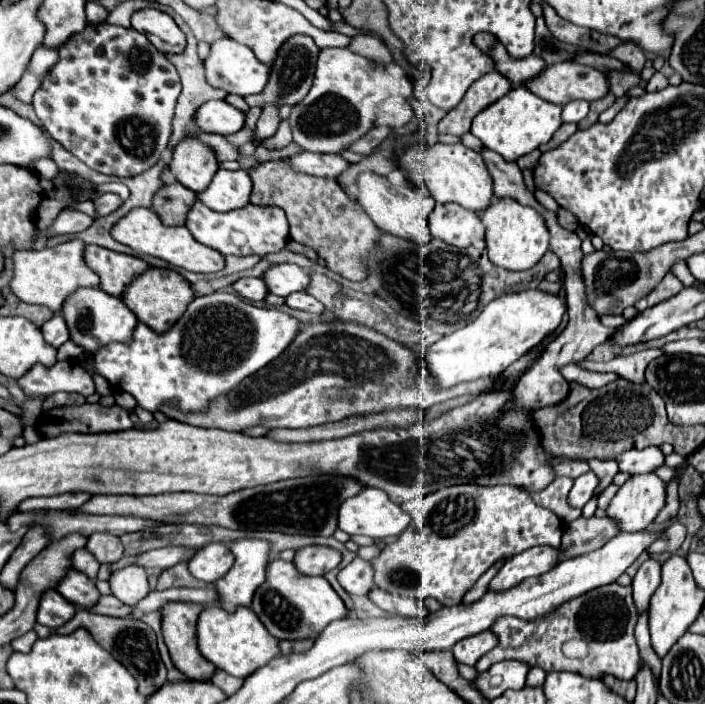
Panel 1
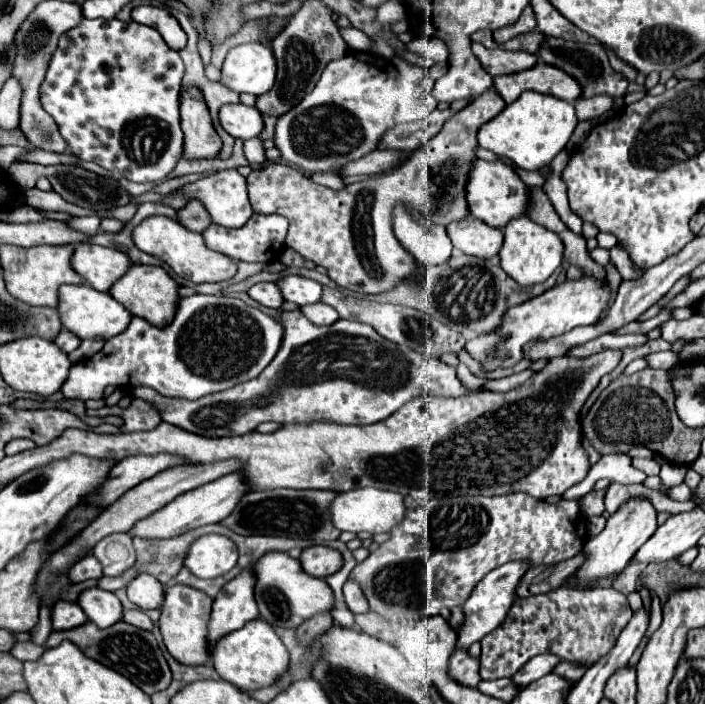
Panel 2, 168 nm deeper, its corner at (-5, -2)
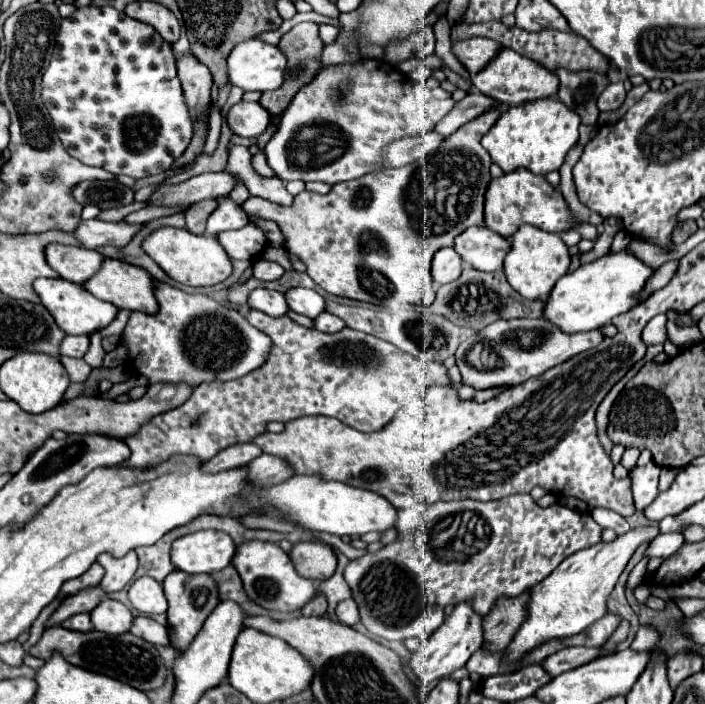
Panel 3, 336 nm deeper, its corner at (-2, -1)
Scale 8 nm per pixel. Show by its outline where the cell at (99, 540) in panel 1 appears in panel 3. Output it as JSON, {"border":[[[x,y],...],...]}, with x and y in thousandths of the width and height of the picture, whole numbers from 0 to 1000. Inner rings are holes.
{"border":[[[190,781],[182,784],[176,793],[156,793],[156,787],[142,787],[139,798],[150,810],[145,830],[142,830],[150,847],[173,838],[190,821],[193,807],[196,807],[196,793]]]}

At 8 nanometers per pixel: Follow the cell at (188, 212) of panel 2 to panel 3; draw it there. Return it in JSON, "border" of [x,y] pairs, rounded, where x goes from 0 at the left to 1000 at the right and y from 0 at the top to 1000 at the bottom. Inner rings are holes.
{"border":[[[287,284],[281,290],[272,290],[267,298],[264,298],[264,324],[272,330],[272,332],[289,332],[289,324],[292,324],[292,313],[295,307],[306,298],[306,284]]]}

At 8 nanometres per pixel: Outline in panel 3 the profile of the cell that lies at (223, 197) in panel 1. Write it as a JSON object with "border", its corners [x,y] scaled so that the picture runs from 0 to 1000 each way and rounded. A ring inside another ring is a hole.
{"border":[[[318,281],[309,290],[309,295],[301,301],[301,307],[295,310],[292,332],[306,335],[306,332],[321,330],[321,327],[340,327],[349,318],[352,318],[349,301],[335,287],[329,287],[326,281]]]}

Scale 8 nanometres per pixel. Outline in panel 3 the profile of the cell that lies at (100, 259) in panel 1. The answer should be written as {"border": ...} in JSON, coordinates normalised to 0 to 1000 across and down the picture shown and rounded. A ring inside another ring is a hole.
{"border":[[[68,347],[62,352],[62,364],[85,395],[108,403],[116,403],[128,392],[133,392],[133,386],[142,381],[148,369],[148,364],[136,355],[91,347]]]}

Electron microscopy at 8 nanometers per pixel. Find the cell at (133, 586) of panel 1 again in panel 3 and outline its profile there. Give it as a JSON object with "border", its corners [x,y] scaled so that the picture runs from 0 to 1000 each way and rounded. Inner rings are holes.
{"border":[[[201,818],[196,821],[184,838],[182,838],[184,855],[196,869],[204,872],[233,872],[238,866],[238,855],[230,838],[230,830],[221,827],[218,821]]]}

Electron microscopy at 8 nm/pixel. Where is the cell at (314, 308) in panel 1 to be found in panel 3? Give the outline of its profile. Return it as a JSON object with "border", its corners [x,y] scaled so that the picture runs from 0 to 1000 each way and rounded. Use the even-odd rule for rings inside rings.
{"border":[[[460,443],[460,446],[454,446],[454,452],[445,455],[445,463],[448,463],[448,469],[454,469],[454,472],[468,472],[468,474],[474,474],[474,472],[482,472],[491,460],[488,460],[479,449],[471,449],[468,443]]]}

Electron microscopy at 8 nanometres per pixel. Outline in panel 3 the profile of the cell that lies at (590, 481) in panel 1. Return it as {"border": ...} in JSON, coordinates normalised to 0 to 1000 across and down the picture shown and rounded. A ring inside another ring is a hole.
{"border":[[[729,702],[695,713],[618,713],[604,719],[593,739],[567,730],[562,750],[562,770],[494,798],[488,824],[508,858],[511,884],[533,903],[567,912],[610,903],[630,884],[630,864],[638,858],[667,855],[681,875],[692,875],[706,849],[732,849],[755,838],[809,787],[854,770],[854,750],[834,727],[811,724],[797,716],[766,722],[752,702]]]}

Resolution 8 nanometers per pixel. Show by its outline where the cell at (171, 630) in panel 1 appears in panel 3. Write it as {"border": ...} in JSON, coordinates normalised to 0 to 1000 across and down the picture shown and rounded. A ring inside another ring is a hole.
{"border":[[[244,810],[235,824],[230,827],[233,832],[233,844],[238,849],[238,895],[244,901],[244,918],[250,923],[261,923],[275,903],[284,898],[289,881],[295,878],[295,872],[306,864],[306,858],[312,855],[309,847],[309,830],[304,827],[304,821],[298,815],[267,815],[267,813],[255,813],[255,810]]]}

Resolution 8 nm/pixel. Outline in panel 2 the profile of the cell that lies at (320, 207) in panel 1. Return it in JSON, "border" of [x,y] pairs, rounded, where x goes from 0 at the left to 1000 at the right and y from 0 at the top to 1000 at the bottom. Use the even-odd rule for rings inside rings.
{"border":[[[688,129],[677,141],[671,141],[662,152],[648,158],[643,166],[634,169],[628,183],[600,209],[594,209],[569,237],[563,237],[557,246],[523,251],[504,257],[492,263],[484,271],[472,271],[467,266],[450,263],[441,251],[435,251],[427,240],[418,240],[413,234],[401,232],[376,232],[370,240],[359,240],[350,251],[350,268],[353,268],[353,286],[359,291],[362,303],[396,303],[410,311],[410,331],[407,331],[407,351],[427,359],[433,368],[447,371],[450,376],[464,382],[464,391],[484,408],[509,413],[509,416],[543,416],[552,413],[572,391],[583,391],[589,385],[589,368],[569,351],[563,337],[557,334],[555,322],[555,300],[566,286],[577,286],[589,297],[597,297],[600,305],[620,303],[620,317],[634,320],[640,314],[651,314],[665,305],[660,277],[657,277],[657,260],[662,257],[662,237],[668,237],[671,212],[677,209],[677,183],[699,169],[711,155],[716,152],[713,138],[705,129]]]}

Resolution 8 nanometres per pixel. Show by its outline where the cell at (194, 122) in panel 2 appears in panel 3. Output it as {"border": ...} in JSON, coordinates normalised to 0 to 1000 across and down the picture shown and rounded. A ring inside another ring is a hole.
{"border":[[[261,77],[250,88],[252,88],[252,111],[258,114],[267,153],[272,156],[272,168],[278,170],[284,162],[289,162],[292,151],[301,145],[298,139],[301,105],[272,77]]]}

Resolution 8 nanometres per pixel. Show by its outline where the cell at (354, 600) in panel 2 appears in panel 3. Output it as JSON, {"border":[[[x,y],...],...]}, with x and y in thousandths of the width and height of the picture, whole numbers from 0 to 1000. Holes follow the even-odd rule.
{"border":[[[499,849],[482,855],[482,858],[477,861],[477,875],[479,875],[479,884],[485,884],[485,886],[491,886],[491,889],[502,889],[502,886],[511,881],[505,855],[502,855]]]}

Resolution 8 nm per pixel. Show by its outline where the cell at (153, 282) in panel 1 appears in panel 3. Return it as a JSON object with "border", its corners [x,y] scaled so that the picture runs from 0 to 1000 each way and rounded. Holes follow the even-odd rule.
{"border":[[[148,366],[142,384],[130,395],[125,395],[116,406],[130,420],[156,429],[165,438],[196,440],[196,443],[210,443],[210,446],[221,446],[221,440],[224,440],[221,423],[216,418],[216,392],[207,384],[199,384],[196,378],[187,378],[187,375],[179,375],[179,372],[170,372],[170,369]]]}

